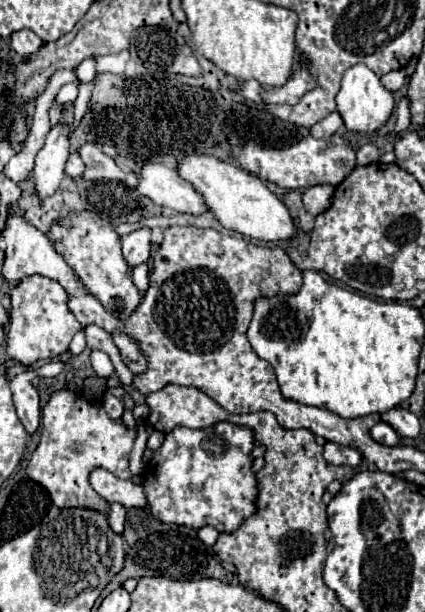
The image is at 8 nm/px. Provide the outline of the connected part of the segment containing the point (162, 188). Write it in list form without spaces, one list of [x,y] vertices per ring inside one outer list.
[[[143,164],[139,178],[141,180],[137,192],[153,200],[157,206],[195,216],[203,216],[209,212],[205,198],[187,180],[181,180],[181,176],[175,170],[163,164]]]

